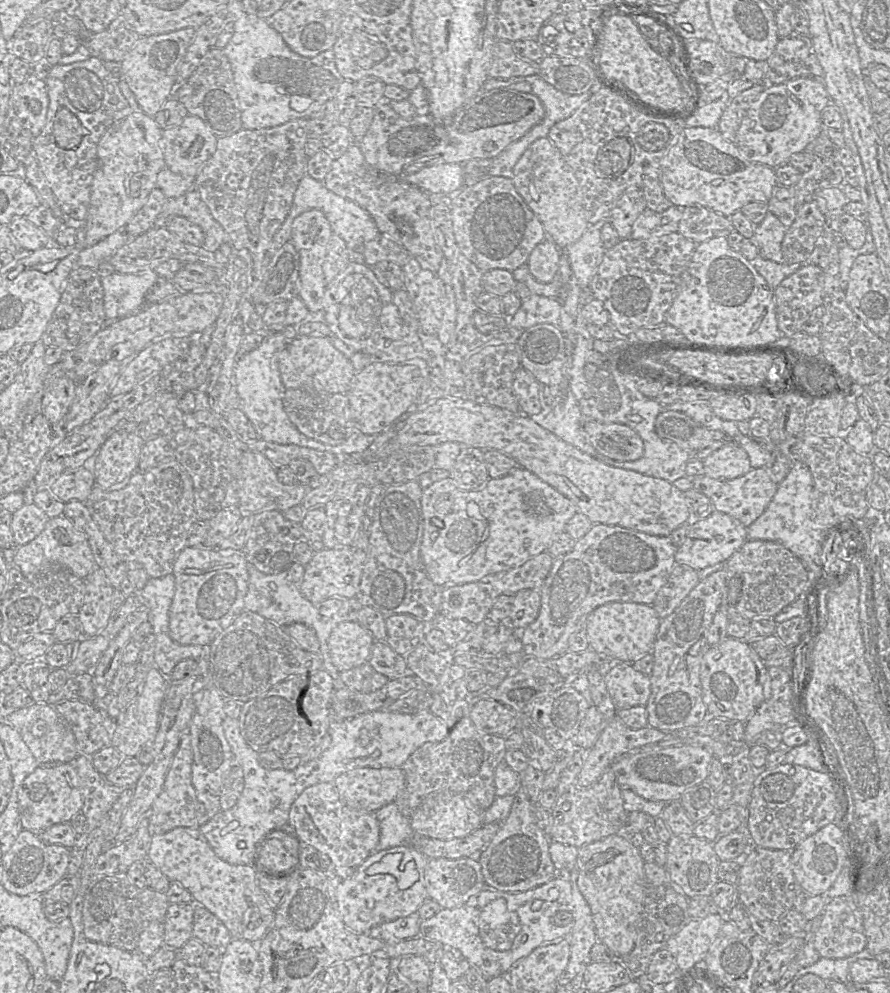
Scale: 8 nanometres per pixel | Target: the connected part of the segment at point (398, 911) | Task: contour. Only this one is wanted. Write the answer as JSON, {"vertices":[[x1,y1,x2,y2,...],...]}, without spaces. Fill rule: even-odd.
{"vertices":[[409,845,396,846,373,853,353,876,337,881,338,909,348,929,369,935,373,927,416,913,428,899,425,868,429,860]]}

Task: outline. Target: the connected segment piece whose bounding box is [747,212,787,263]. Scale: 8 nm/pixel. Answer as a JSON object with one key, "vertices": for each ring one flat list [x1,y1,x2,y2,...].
{"vertices":[[768,212,766,214,764,220,755,227,753,239,747,239,747,240,753,240,753,242,756,244,756,246,759,250,760,257,772,260,777,263,785,263,785,259,784,259,782,251,781,251,781,243,785,236,786,231,787,231,787,227,785,227,782,224,782,222,779,220,779,218,776,215,774,215,773,213]]}

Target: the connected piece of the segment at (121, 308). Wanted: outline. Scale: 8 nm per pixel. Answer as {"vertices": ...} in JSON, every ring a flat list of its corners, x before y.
{"vertices":[[146,271,140,274,120,274,116,272,100,273,104,291,104,311,108,320,117,320,127,317,140,310,145,304,145,297,159,276,155,271]]}

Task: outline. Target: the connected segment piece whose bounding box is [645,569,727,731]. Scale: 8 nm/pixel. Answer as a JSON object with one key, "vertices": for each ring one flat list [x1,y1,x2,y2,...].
{"vertices":[[722,569,710,574,691,590,681,604,661,620,652,654,654,665,650,675,651,694,646,706,648,725,675,731,703,723,708,717,702,699,700,664,708,649,707,631,718,611,727,577]]}

